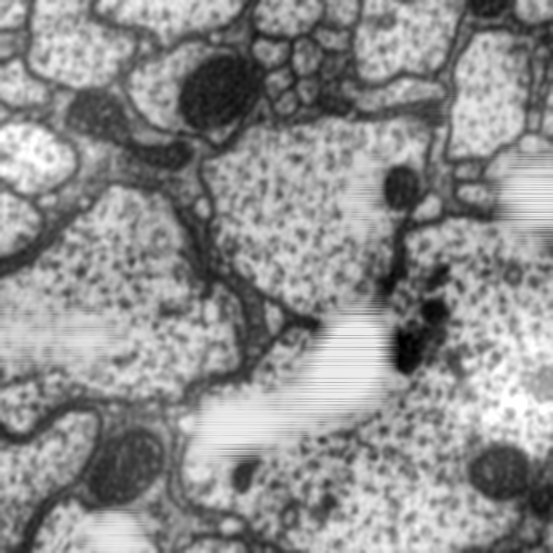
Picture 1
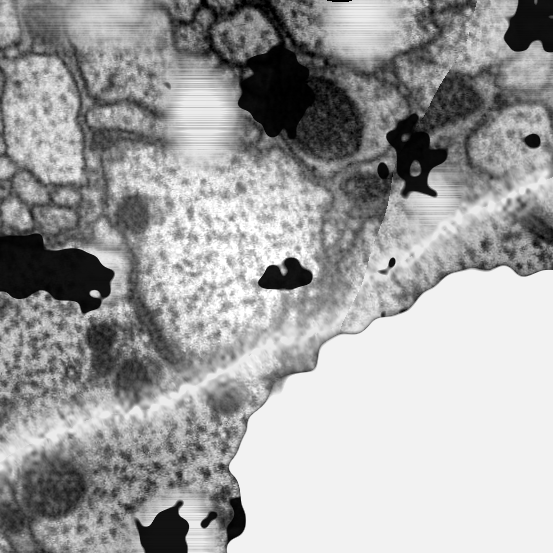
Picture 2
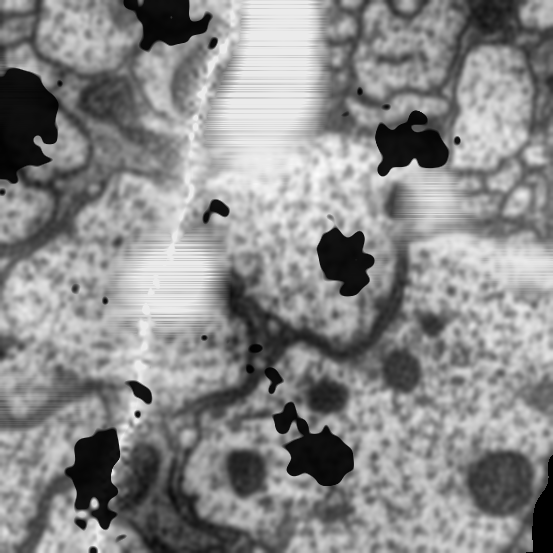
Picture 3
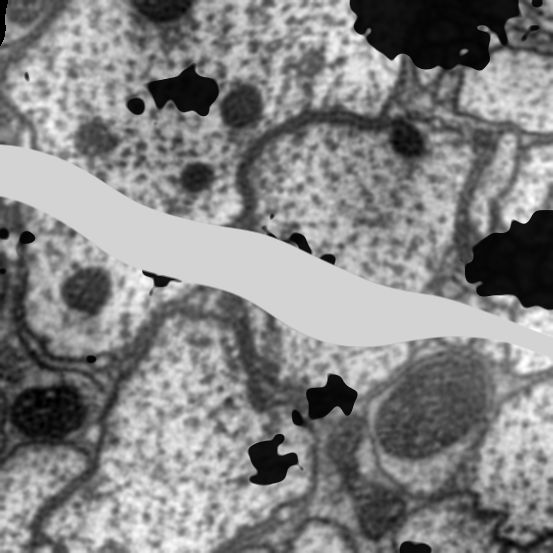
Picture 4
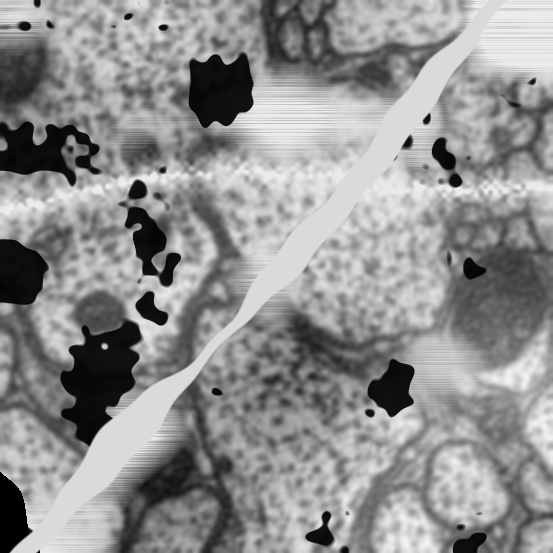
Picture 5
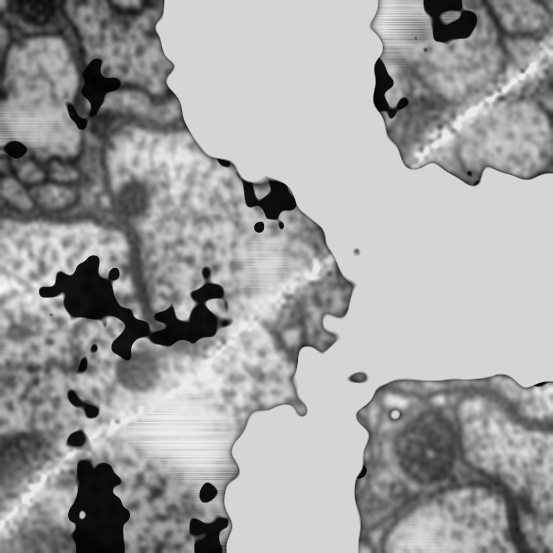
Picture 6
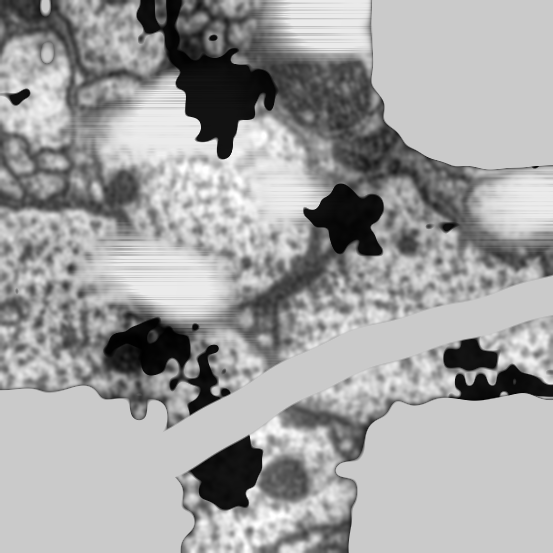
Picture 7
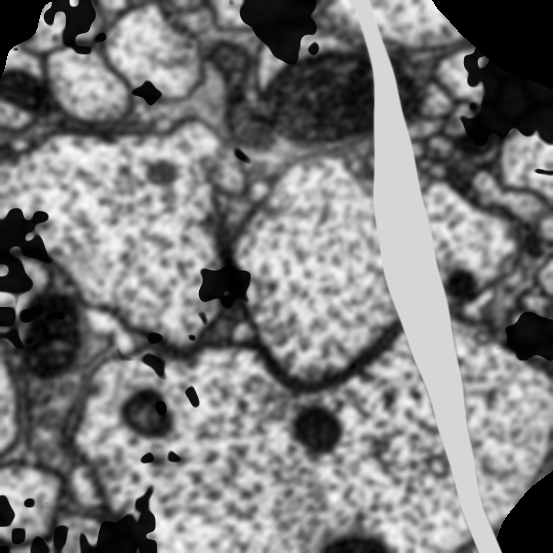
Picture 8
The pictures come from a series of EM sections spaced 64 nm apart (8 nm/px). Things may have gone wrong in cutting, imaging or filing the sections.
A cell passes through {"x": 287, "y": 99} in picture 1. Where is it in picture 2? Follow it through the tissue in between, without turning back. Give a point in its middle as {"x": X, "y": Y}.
{"x": 247, "y": 131}

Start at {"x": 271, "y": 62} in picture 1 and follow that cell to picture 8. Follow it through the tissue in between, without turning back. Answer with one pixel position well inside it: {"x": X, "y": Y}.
{"x": 436, "y": 103}

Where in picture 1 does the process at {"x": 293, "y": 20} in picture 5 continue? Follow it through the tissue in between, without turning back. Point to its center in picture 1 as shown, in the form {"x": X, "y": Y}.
{"x": 481, "y": 196}

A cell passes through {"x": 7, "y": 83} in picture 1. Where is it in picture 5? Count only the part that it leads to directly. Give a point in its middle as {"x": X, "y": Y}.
{"x": 541, "y": 496}

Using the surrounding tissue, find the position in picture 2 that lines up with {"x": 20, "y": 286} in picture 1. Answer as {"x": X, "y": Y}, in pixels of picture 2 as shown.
{"x": 549, "y": 260}

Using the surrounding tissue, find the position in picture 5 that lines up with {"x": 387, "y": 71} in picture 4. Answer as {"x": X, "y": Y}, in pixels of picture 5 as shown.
{"x": 260, "y": 72}

